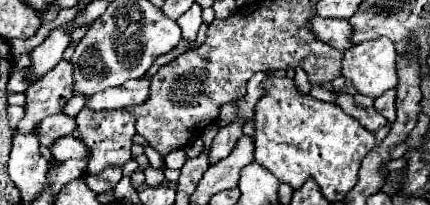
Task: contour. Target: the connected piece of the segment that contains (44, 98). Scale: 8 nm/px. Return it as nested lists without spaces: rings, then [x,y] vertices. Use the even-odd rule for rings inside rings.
[[[61,60],[53,70],[45,74],[45,80],[37,84],[37,88],[29,88],[27,104],[25,104],[25,118],[19,122],[17,132],[21,128],[29,128],[29,124],[37,124],[47,116],[59,114],[65,104],[73,98],[73,64]]]

